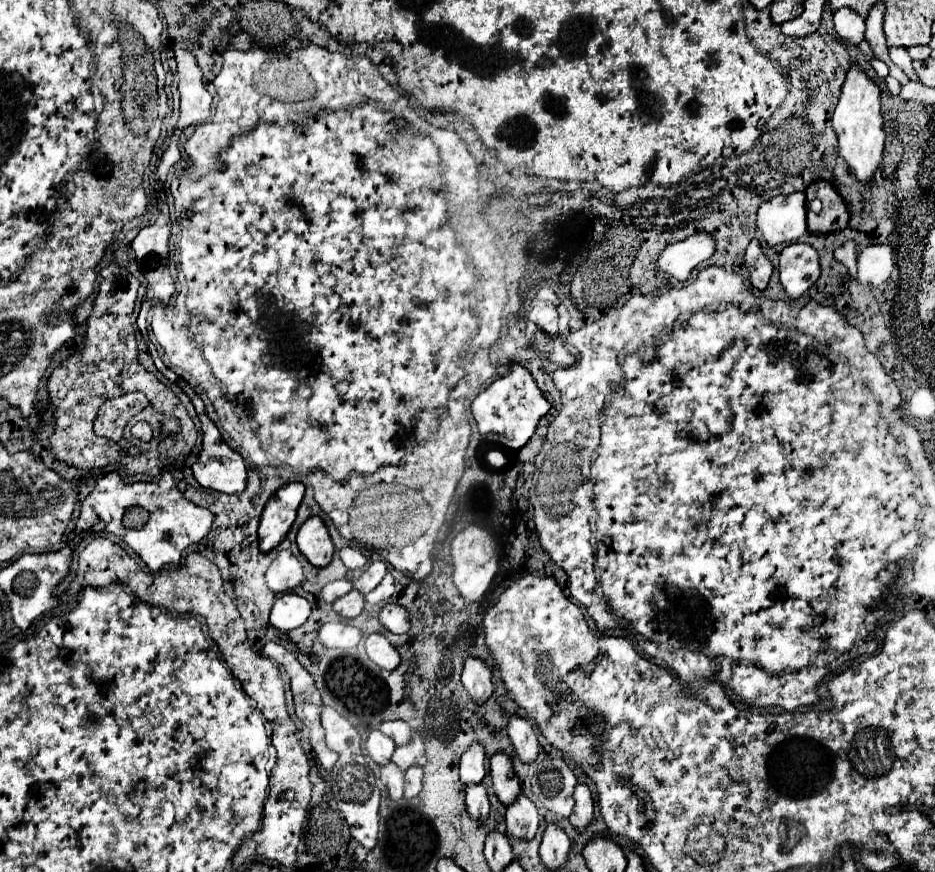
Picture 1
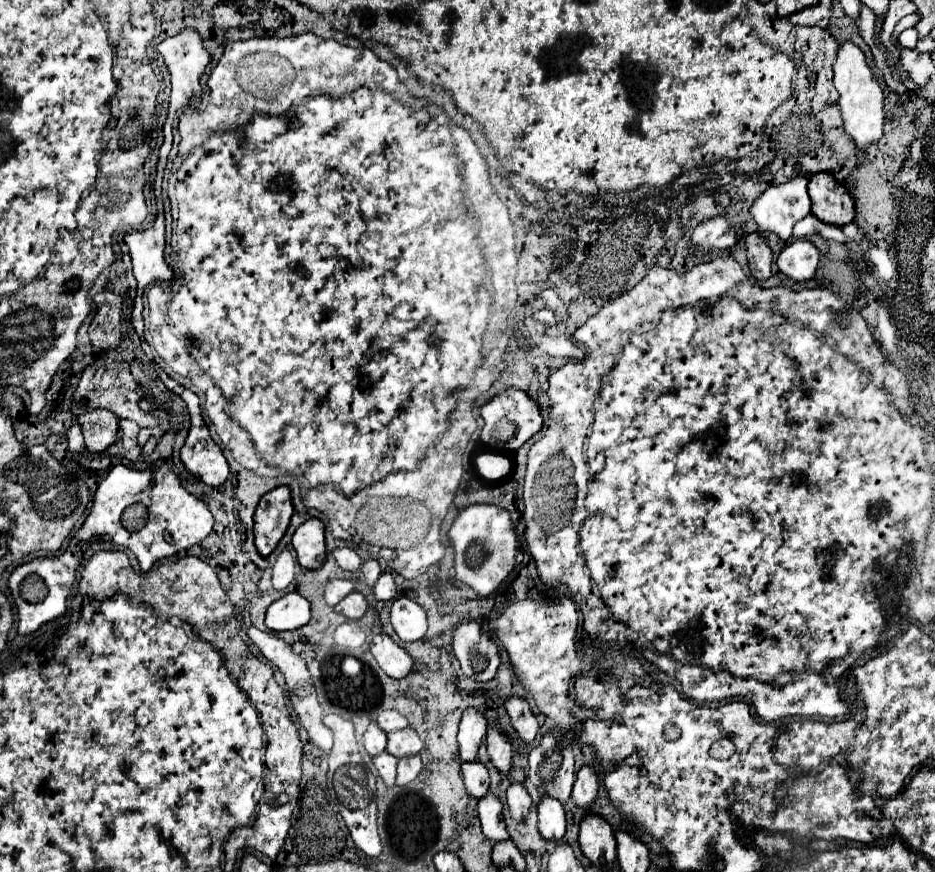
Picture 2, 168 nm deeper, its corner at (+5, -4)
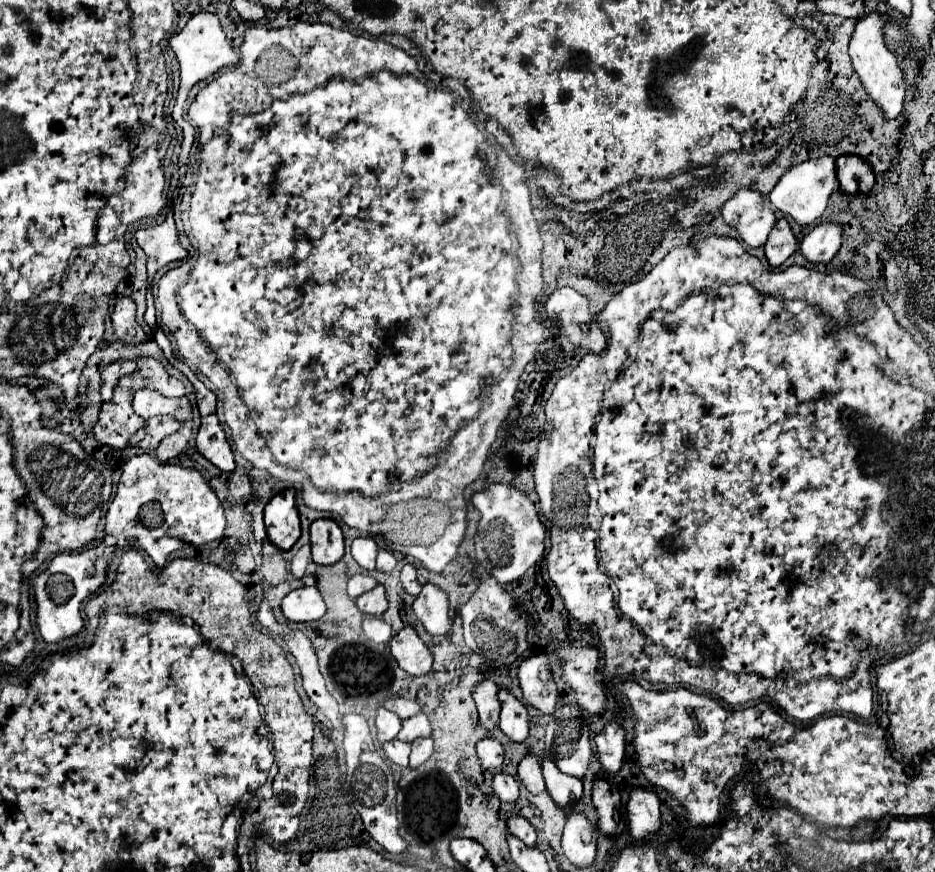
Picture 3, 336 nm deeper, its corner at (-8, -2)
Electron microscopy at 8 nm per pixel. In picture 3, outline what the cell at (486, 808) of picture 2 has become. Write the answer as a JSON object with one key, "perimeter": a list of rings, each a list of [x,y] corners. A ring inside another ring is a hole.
{"perimeter":[[[496,773],[492,779],[492,789],[494,795],[502,803],[516,803],[518,799],[518,781],[506,773]]]}

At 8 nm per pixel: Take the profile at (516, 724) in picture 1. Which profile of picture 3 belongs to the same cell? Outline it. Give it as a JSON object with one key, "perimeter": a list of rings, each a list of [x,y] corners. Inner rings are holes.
{"perimeter":[[[530,655],[528,659],[524,659],[518,669],[518,681],[530,707],[538,709],[544,715],[554,713],[558,691],[544,657]]]}

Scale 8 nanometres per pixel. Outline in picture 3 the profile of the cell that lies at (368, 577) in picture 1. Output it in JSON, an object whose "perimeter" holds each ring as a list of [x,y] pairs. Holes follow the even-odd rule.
{"perimeter":[[[380,549],[378,551],[378,565],[376,569],[378,571],[392,571],[396,567],[396,557],[392,553],[388,553],[386,549]]]}

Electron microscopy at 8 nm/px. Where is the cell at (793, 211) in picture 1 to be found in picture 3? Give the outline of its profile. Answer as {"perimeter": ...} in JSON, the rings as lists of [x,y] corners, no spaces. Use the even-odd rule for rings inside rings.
{"perimeter":[[[820,157],[820,159],[804,161],[792,167],[788,173],[784,173],[784,177],[772,189],[768,199],[774,209],[782,211],[786,217],[792,217],[798,225],[804,227],[814,223],[824,213],[828,197],[832,195],[832,191],[836,191],[836,187],[838,187],[838,179],[836,179],[834,157]]]}

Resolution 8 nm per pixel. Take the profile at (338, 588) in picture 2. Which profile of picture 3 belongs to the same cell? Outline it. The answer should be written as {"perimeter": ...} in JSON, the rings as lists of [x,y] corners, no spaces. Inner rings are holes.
{"perimeter":[[[354,575],[354,577],[350,577],[350,581],[348,581],[348,595],[352,597],[352,599],[356,599],[358,595],[362,595],[364,591],[370,591],[372,587],[376,587],[378,583],[376,583],[376,579],[372,579],[370,575]]]}

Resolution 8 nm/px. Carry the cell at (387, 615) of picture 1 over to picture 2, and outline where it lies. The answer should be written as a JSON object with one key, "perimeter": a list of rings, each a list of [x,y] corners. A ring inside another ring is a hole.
{"perimeter":[[[403,595],[391,607],[391,623],[401,641],[419,641],[427,631],[427,613],[419,603]]]}

